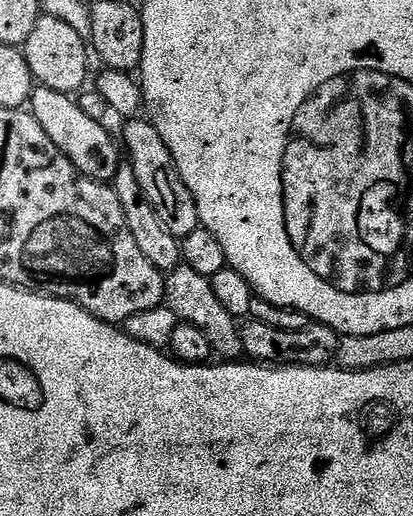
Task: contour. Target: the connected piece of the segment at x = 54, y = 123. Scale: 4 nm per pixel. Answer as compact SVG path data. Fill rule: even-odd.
M37 86L33 95L27 103L28 109L43 124L43 132L51 136L55 148L79 168L88 178L94 178L97 182L106 184L112 183L113 177L117 174L117 169L123 165L123 158L119 151L119 144L109 135L108 125L105 122L96 122L83 112L76 97L55 92L46 86Z

